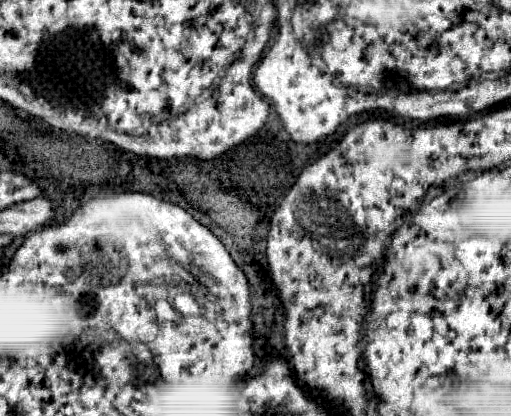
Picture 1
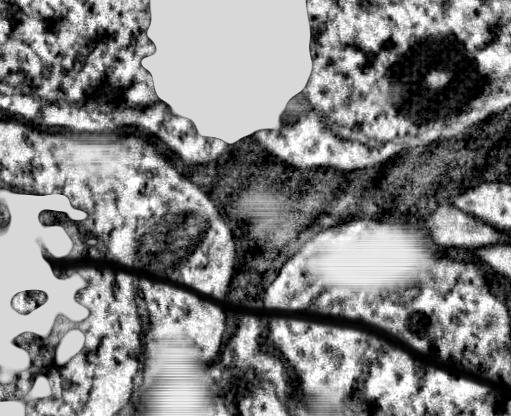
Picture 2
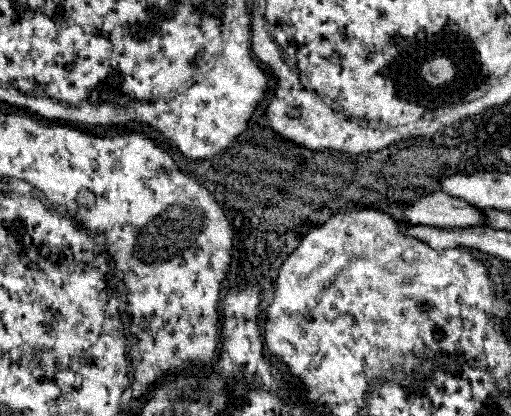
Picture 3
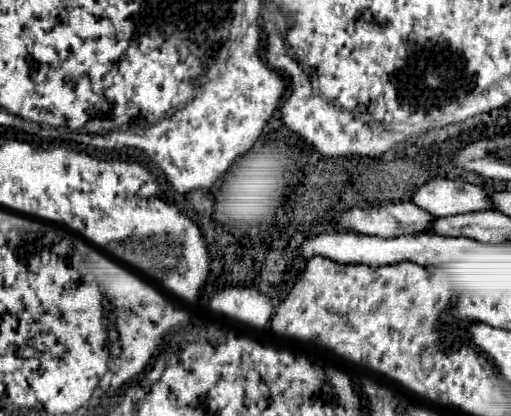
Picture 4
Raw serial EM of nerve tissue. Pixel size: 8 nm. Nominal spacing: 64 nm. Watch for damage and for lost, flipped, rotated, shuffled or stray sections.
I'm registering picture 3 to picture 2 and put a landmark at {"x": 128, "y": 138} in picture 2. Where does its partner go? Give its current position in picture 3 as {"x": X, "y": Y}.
{"x": 131, "y": 127}

